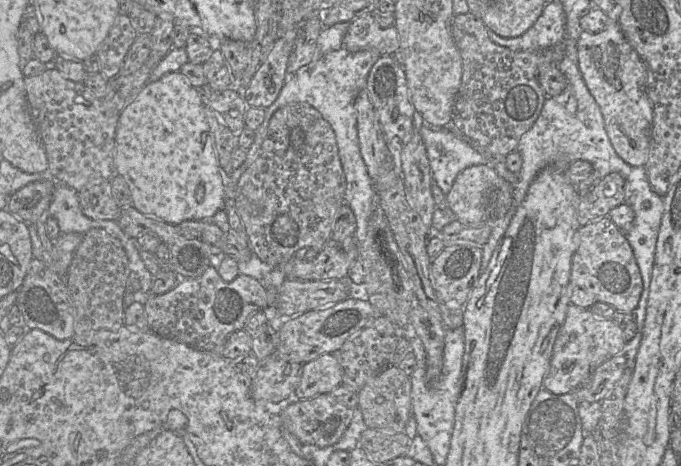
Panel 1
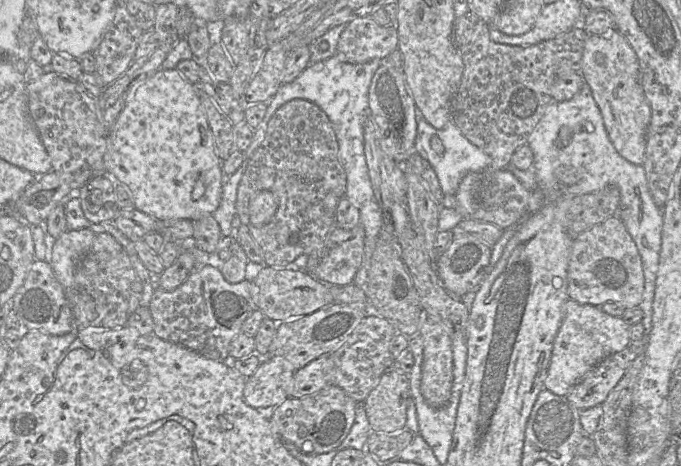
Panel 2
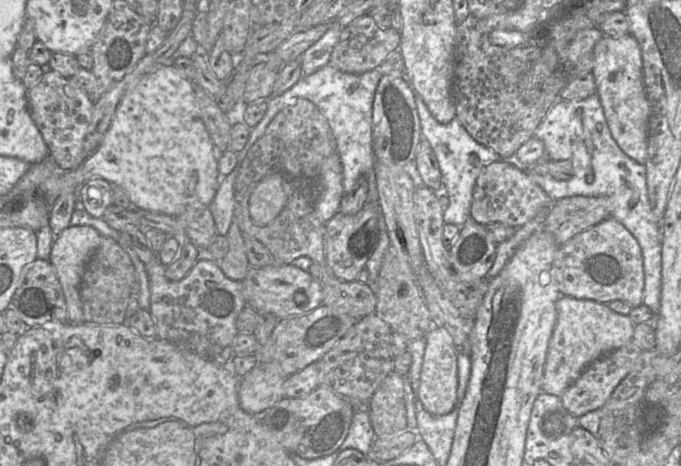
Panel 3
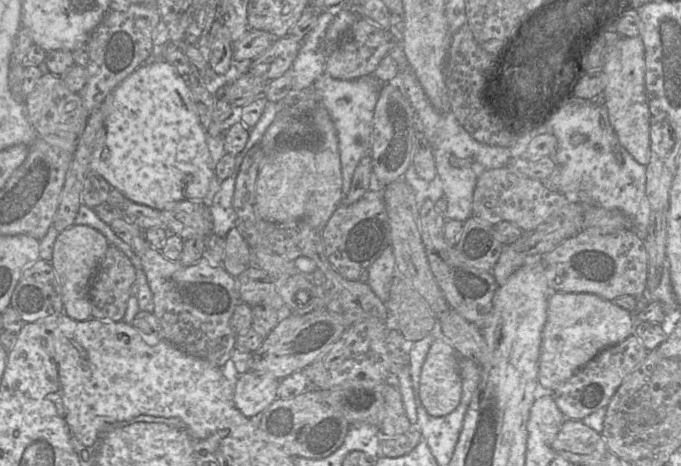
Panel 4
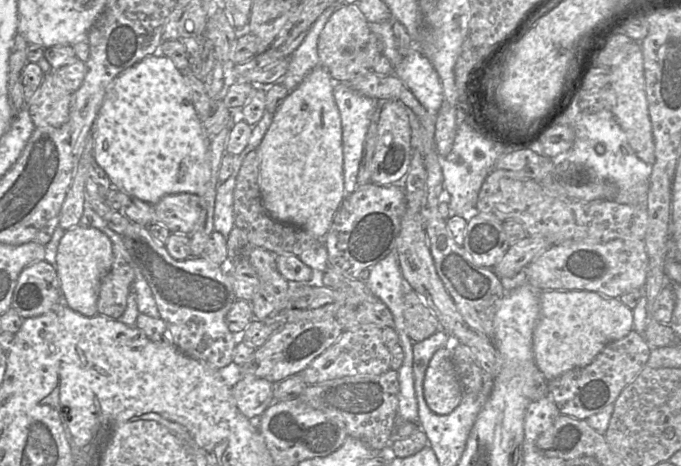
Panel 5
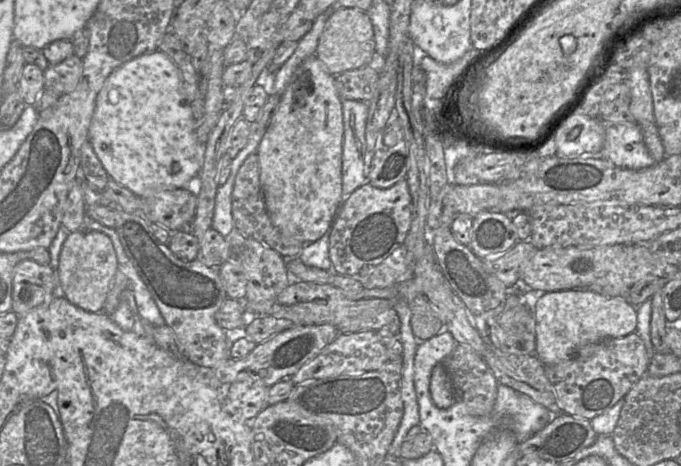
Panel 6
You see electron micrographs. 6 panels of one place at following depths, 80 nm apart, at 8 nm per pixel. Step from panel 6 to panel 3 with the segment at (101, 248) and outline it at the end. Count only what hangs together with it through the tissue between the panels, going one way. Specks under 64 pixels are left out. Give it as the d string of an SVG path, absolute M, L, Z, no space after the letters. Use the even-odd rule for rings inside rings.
M86 225L69 226L55 237L50 254L50 262L54 267L62 286L66 305L67 322L71 326L84 322L82 302L80 298L80 285L85 267L93 253L99 247L102 235L93 227Z

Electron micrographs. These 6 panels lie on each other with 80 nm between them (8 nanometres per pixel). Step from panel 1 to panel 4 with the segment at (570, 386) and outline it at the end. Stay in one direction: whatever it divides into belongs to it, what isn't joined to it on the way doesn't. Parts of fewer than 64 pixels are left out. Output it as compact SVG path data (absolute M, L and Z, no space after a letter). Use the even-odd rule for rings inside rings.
M551 292L538 359L538 383L541 391L553 394L556 388L602 350L623 342L633 334L635 325L633 313L598 295Z

